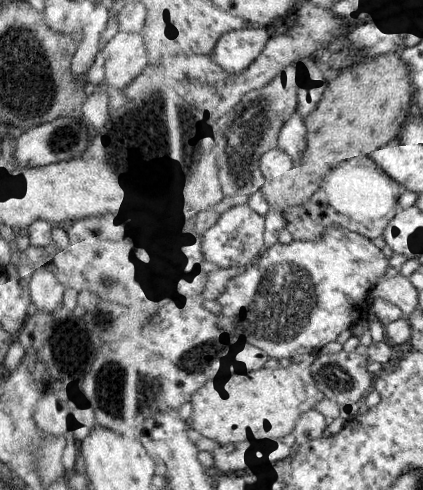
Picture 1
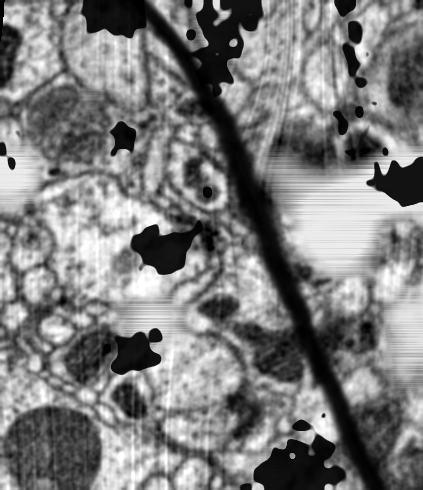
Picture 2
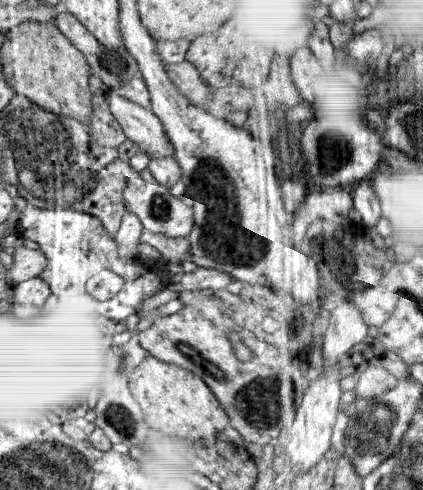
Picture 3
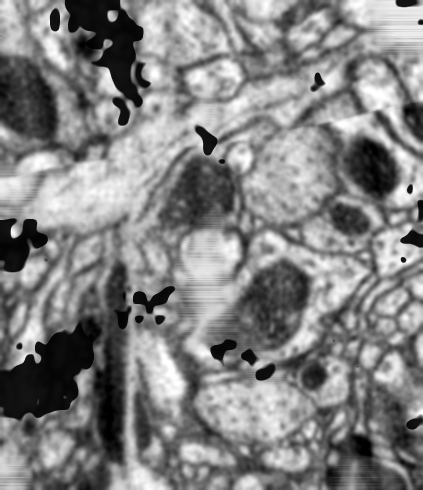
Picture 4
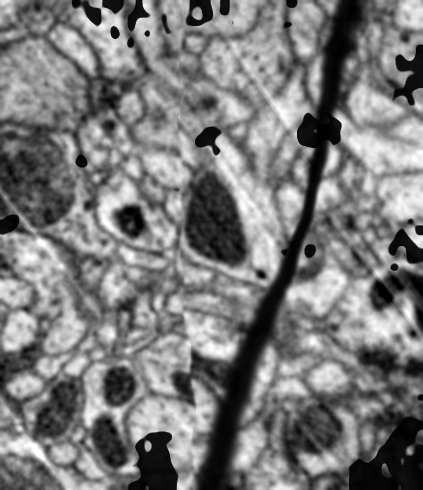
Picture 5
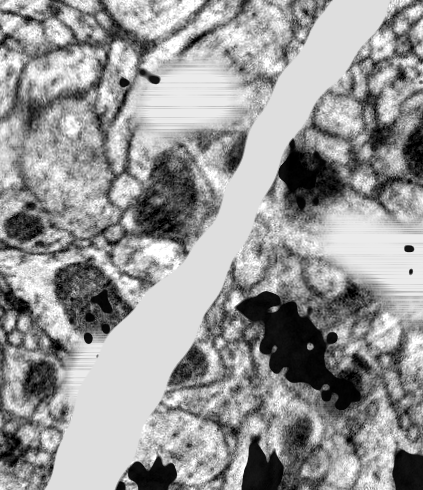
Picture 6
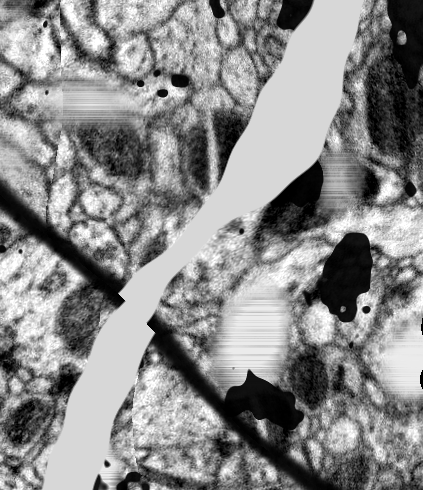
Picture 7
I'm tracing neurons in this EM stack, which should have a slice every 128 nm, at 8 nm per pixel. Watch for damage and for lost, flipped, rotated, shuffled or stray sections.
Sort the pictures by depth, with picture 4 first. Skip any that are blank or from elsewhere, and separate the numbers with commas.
4, 6, 1, 7, 2, 3, 5

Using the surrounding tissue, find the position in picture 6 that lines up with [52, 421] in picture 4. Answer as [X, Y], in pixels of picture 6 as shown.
[341, 458]

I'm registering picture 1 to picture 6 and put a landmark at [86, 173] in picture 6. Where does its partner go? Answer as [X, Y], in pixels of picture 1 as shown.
[320, 143]

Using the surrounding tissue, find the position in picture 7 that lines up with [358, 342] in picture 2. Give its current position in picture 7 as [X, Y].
[332, 385]

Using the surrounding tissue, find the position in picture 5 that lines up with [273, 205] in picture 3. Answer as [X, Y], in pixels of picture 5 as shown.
[271, 214]

